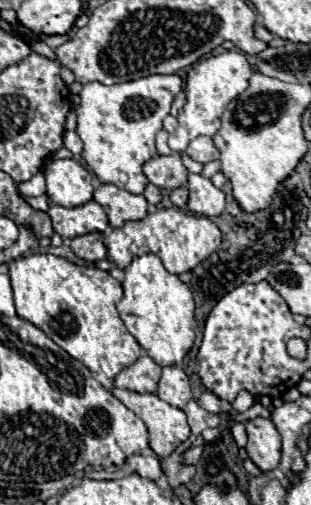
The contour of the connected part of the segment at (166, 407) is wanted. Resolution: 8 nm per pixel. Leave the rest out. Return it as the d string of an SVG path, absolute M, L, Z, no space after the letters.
M113 389L113 395L145 421L149 429L151 449L159 457L169 457L177 445L189 439L191 429L187 423L187 415L181 409L161 401L157 395L141 395L125 389Z

